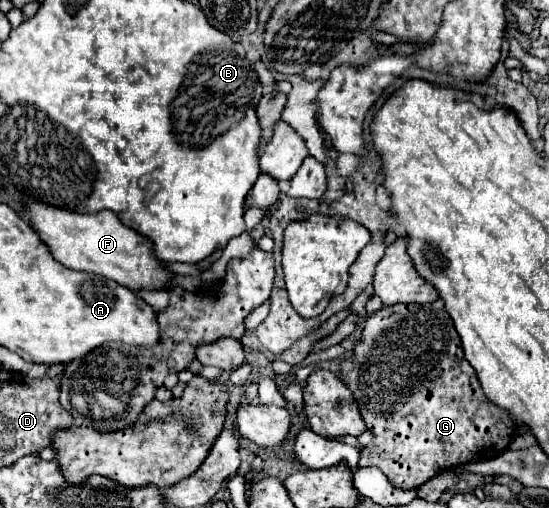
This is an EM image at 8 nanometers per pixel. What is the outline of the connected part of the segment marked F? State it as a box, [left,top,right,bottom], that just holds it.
[22,198,172,290]

